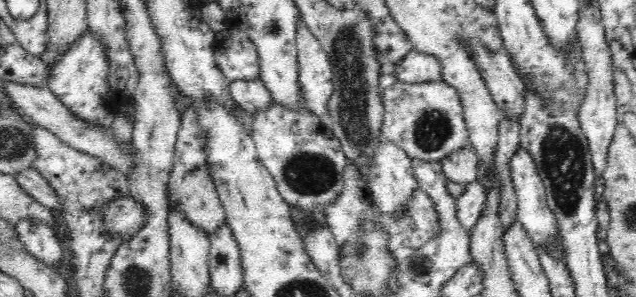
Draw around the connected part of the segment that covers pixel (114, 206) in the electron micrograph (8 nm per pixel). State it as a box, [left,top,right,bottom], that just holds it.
[101,196,145,238]

